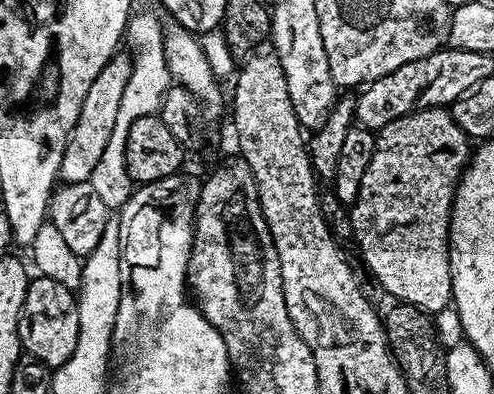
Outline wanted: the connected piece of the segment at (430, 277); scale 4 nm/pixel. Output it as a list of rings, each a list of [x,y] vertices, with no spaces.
[[[431,108],[400,116],[377,131],[368,172],[364,172],[358,199],[348,210],[352,235],[362,249],[367,268],[378,277],[383,291],[431,316],[438,316],[452,302],[450,211],[454,209],[454,192],[471,157],[471,139],[452,120],[449,109]]]

